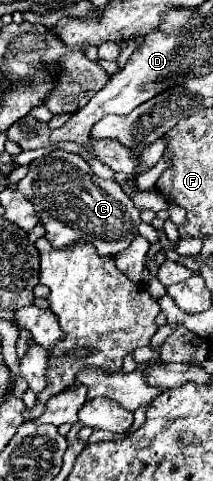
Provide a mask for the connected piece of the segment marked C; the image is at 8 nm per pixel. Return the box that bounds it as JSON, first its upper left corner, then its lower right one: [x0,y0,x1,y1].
[16,149,142,255]

